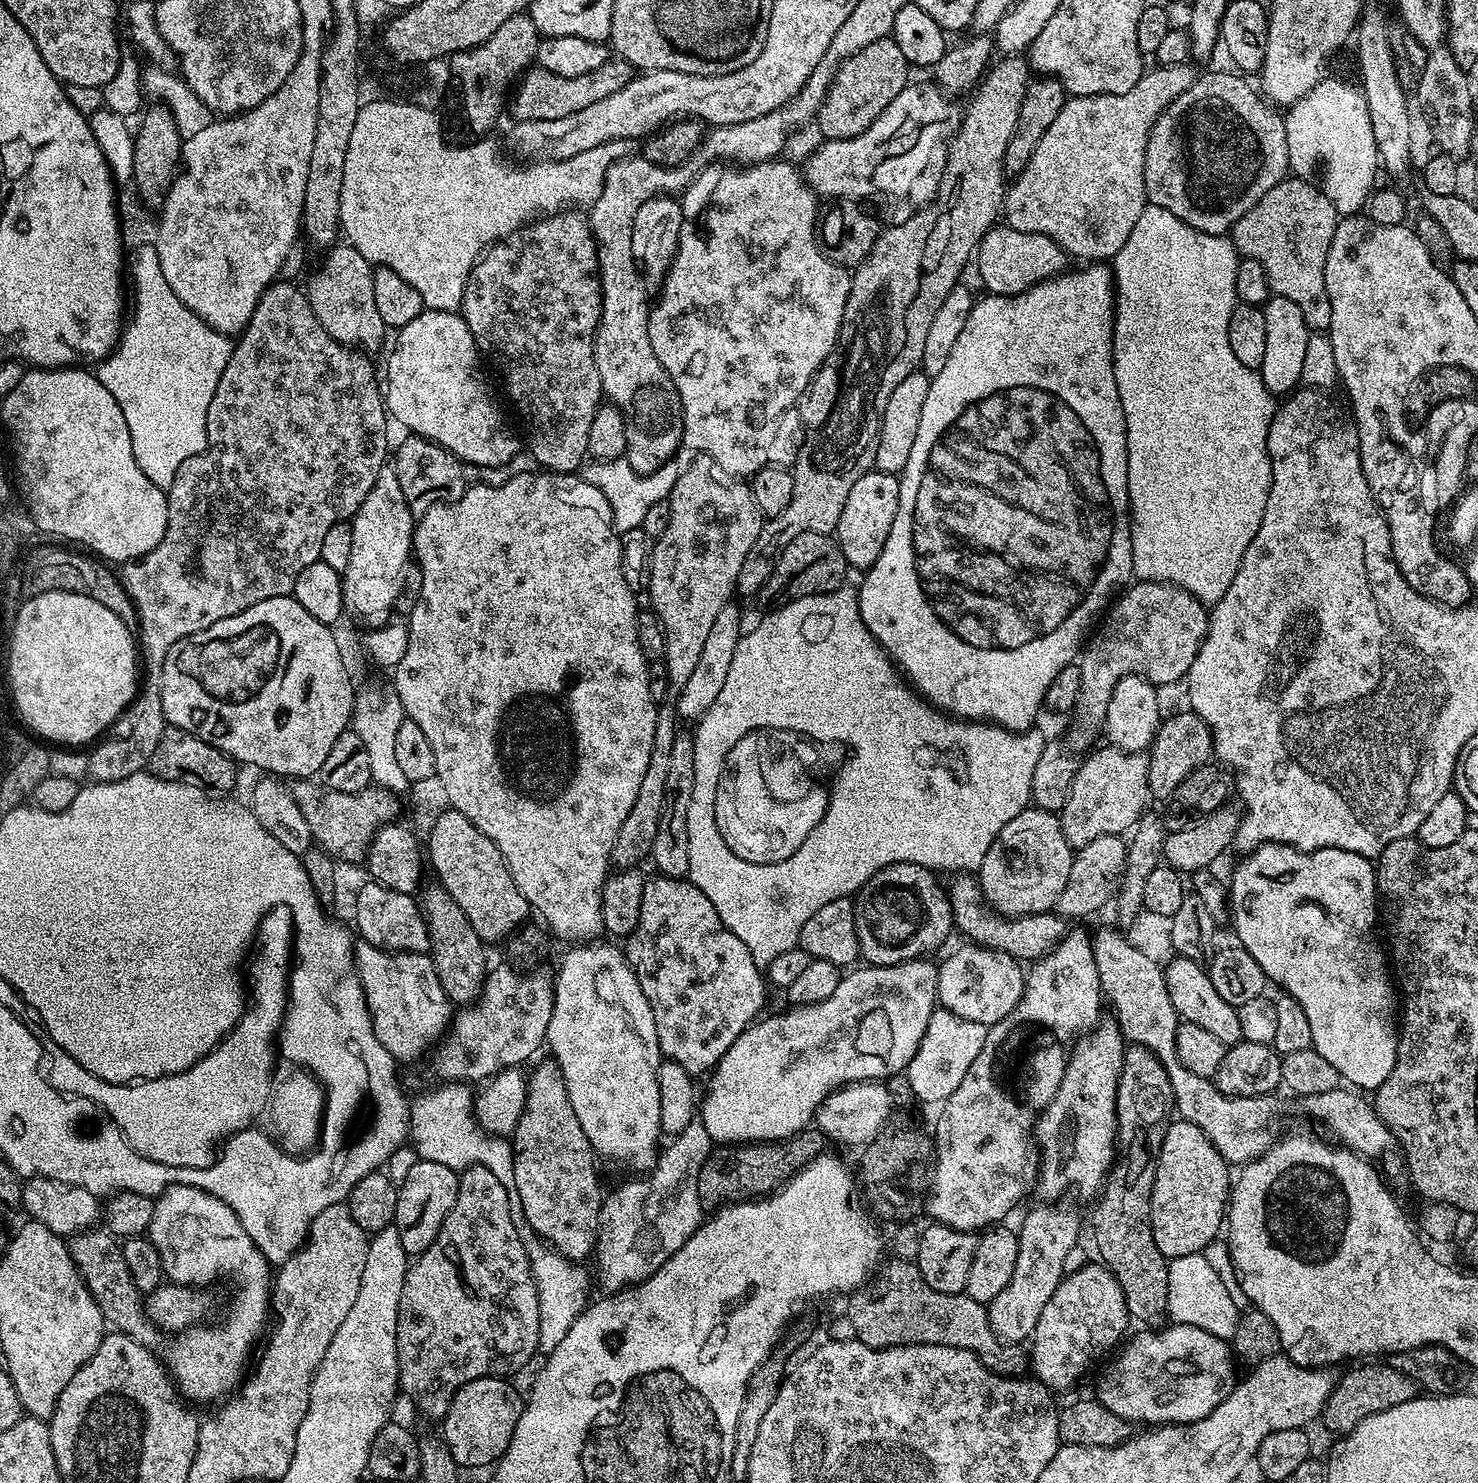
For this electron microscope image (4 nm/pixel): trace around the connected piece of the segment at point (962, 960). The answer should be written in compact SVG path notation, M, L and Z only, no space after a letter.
M968 942L965 945L965 948L950 953L944 961L939 961L936 991L939 1007L958 1014L958 1018L970 1018L970 1022L989 1026L997 1024L1014 1010L1014 1006L1018 1006L1024 993L1025 969L1021 961L1010 954L984 948L981 944Z

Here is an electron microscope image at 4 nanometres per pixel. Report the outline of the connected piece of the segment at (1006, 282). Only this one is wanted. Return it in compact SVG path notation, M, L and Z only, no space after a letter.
M993 226L980 239L974 253L974 268L984 283L984 292L993 296L1016 296L1044 280L1059 276L1069 267L1068 253L1046 234L1030 234L1007 226Z

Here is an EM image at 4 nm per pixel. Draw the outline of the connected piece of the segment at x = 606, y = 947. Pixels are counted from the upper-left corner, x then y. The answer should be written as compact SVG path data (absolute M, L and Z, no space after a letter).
M584 942L579 946L572 946L568 953L564 956L564 961L560 964L560 969L554 972L554 1010L550 1014L550 1026L548 1027L548 1035L546 1037L547 1047L552 1047L550 1052L551 1059L556 1061L557 1066L562 1070L562 1078L566 1082L566 1094L570 1094L570 1106L574 1106L574 1114L578 1114L578 1122L582 1122L582 1130L586 1130L586 1138L590 1142L593 1152L597 1157L603 1158L604 1156L608 1160L613 1160L616 1164L625 1164L628 1168L633 1168L634 1171L640 1172L651 1169L656 1163L658 1149L662 1144L662 1133L660 1130L660 1119L658 1118L658 1072L657 1068L662 1063L662 1057L660 1055L660 1047L658 1046L658 1034L654 1030L654 1010L650 1010L650 1002L646 1002L646 994L642 994L642 986L638 986L638 978L634 974L634 970L628 965L628 957L624 955L623 951L619 947L615 948L612 944L600 944L604 942Z

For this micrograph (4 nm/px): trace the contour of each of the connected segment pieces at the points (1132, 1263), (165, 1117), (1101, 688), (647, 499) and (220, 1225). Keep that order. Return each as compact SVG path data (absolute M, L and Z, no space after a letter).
M1129 1043L1124 1049L1116 1095L1116 1158L1095 1201L1092 1232L1096 1235L1099 1259L1112 1271L1118 1286L1122 1286L1129 1317L1152 1330L1159 1329L1169 1319L1170 1261L1154 1243L1152 1191L1162 1142L1175 1107L1174 1087L1170 1084L1170 1074L1166 1074L1166 1066L1162 1066L1160 1059L1146 1046Z
M282 986L282 998L270 998L268 1006L258 1006L258 1000L250 1000L245 1007L240 1021L229 1029L227 1036L212 1051L220 1068L212 1068L216 1082L198 1082L198 1066L194 1065L194 1076L179 1072L173 1076L163 1076L153 1080L142 1080L135 1084L111 1084L98 1078L90 1070L86 1070L62 1046L53 1040L45 1039L40 1053L40 1070L47 1084L57 1088L59 1092L70 1096L81 1096L99 1106L114 1121L120 1133L124 1135L129 1146L147 1160L158 1162L162 1166L175 1168L208 1168L215 1162L218 1149L229 1136L241 1132L243 1128L251 1128L257 1123L256 1116L265 1115L274 1091L272 1080L272 1063L278 1060L277 1036L280 1025L284 1023L284 1011L288 1009L288 986Z
M1153 580L1133 583L1107 609L1103 617L1104 625L1102 620L1095 629L1096 637L1094 632L1079 657L1081 689L1078 690L1074 715L1071 717L1072 729L1068 732L1073 744L1071 747L1086 750L1097 743L1096 732L1098 736L1104 727L1110 694L1122 678L1145 676L1157 686L1172 684L1175 680L1183 681L1208 633L1209 615L1209 609L1201 600L1176 584Z
M621 458L618 460L597 460L589 463L583 469L582 475L591 484L598 486L598 490L602 490L603 503L612 517L612 523L623 533L626 530L641 527L650 506L654 506L654 502L667 500L676 480L680 477L681 471L681 465L678 466L676 462L669 462L656 472L636 472L634 466L630 466L627 458Z
M175 1184L155 1197L153 1208L146 1236L158 1252L164 1275L171 1283L212 1286L215 1280L224 1280L227 1276L236 1283L237 1292L232 1296L228 1317L221 1324L186 1328L175 1333L171 1337L172 1345L171 1340L167 1345L166 1369L180 1395L204 1404L211 1400L223 1401L237 1391L245 1375L244 1363L256 1339L258 1344L265 1335L270 1320L273 1265L260 1253L250 1234L242 1230L238 1214L226 1202L214 1198L214 1194Z

